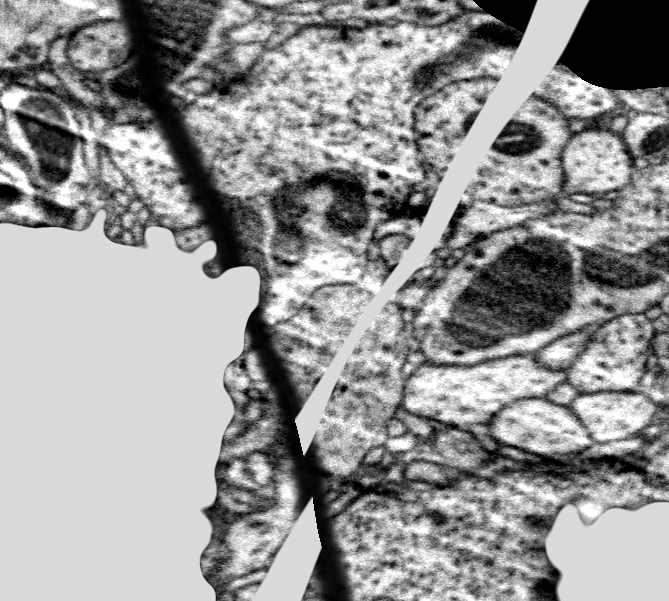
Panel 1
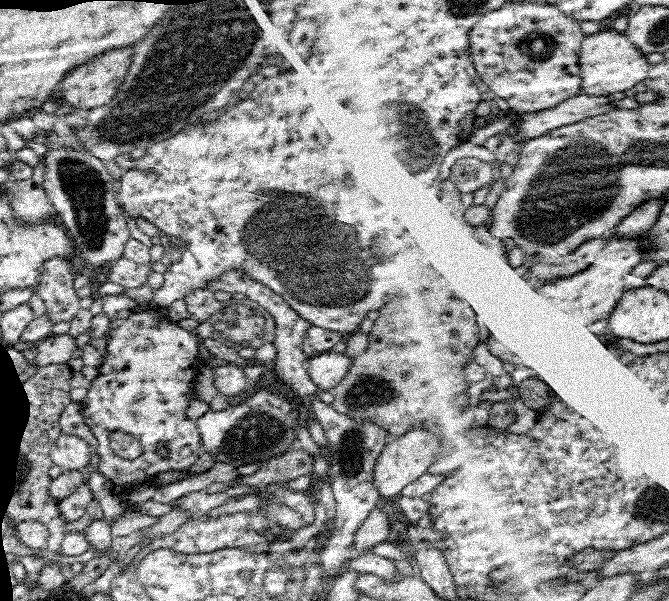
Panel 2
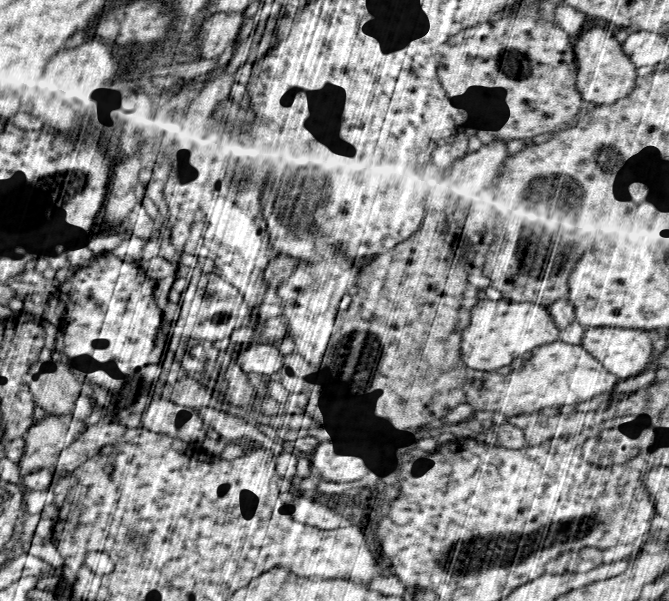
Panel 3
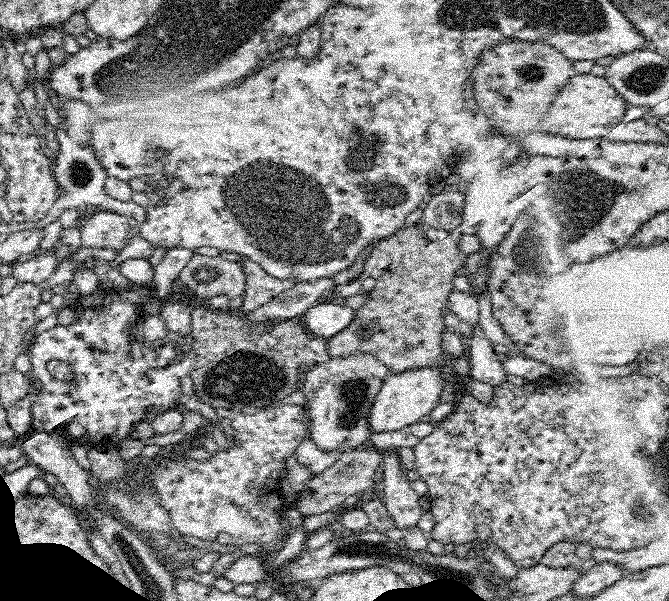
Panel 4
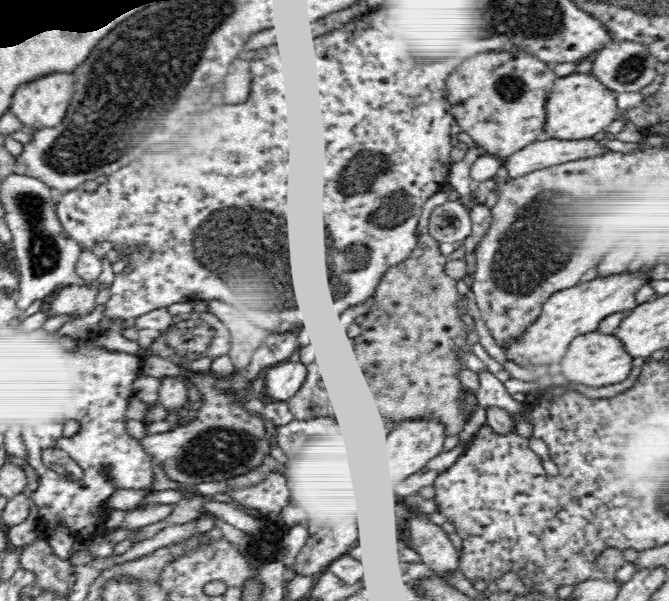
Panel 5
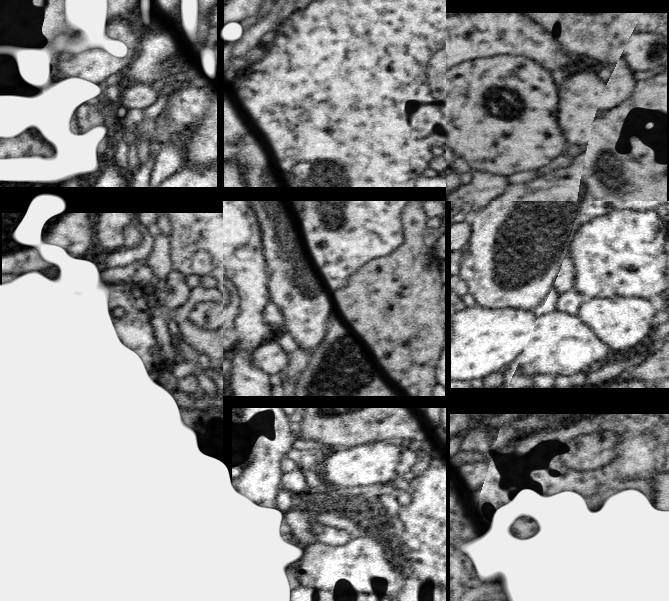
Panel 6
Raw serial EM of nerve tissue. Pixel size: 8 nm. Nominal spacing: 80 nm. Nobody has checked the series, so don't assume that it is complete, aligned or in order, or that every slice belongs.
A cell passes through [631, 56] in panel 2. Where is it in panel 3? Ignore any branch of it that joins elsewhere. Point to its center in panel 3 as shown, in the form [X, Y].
[606, 74]

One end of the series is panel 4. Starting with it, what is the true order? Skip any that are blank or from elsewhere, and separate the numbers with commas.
4, 5, 2, 1, 6, 3

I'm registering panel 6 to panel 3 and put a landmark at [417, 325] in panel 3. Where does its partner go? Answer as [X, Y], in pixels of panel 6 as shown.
[390, 342]

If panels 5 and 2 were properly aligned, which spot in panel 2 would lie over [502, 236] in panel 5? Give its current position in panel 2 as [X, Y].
[526, 185]

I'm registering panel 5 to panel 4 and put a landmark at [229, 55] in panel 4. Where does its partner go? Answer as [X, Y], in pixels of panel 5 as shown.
[161, 113]

